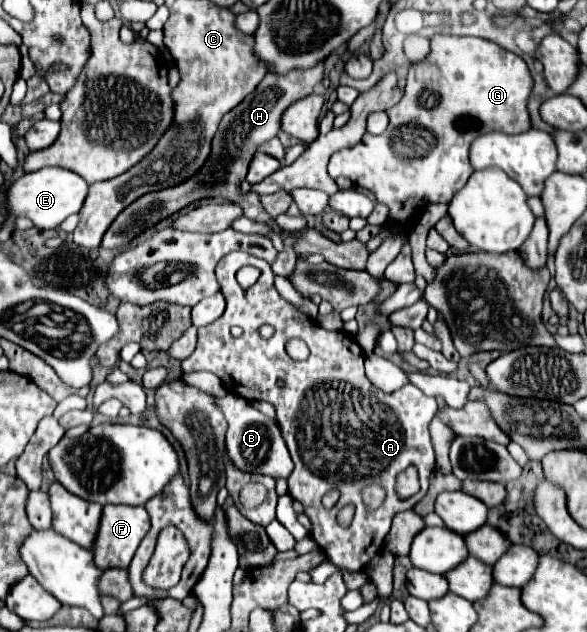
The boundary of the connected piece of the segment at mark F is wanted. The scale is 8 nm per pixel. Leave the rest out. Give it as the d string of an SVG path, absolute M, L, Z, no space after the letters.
M104 506L102 508L102 518L100 518L100 526L98 526L98 540L94 540L94 562L100 570L108 570L108 568L126 568L138 548L138 544L142 542L142 538L146 536L146 532L150 530L150 516L142 506Z

